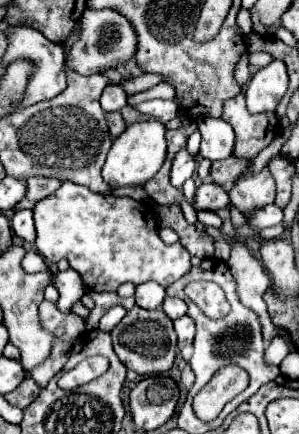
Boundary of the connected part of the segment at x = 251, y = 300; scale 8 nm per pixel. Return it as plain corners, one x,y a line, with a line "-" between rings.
240,241
232,243
232,255
228,259
228,267
236,281
236,293
240,303
258,313
264,340
269,343
277,331
262,299
264,291
270,287
270,277
266,269
256,257
250,255
246,245
242,245

